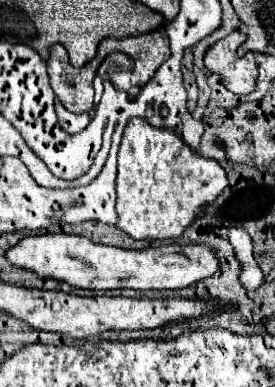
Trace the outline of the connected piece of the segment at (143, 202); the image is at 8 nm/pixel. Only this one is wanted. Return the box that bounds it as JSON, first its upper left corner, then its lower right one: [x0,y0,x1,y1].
[116,117,226,239]

